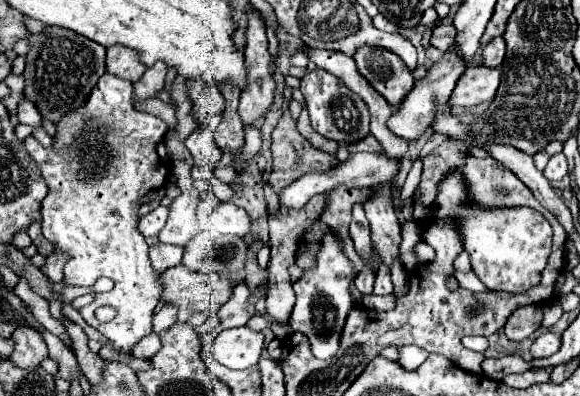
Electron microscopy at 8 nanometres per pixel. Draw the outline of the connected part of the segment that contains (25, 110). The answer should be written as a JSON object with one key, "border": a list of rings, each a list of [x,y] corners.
{"border":[[[23,96],[23,100],[19,102],[17,114],[19,114],[19,122],[29,124],[29,126],[33,126],[33,128],[41,126],[41,114],[39,114],[39,110],[35,110],[35,104],[33,104],[33,102],[27,102],[25,96]]]}

